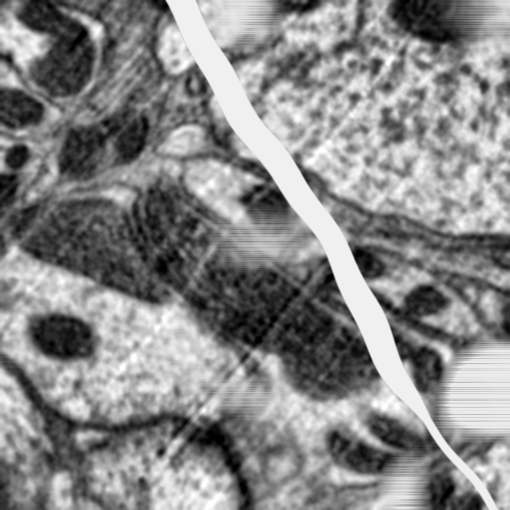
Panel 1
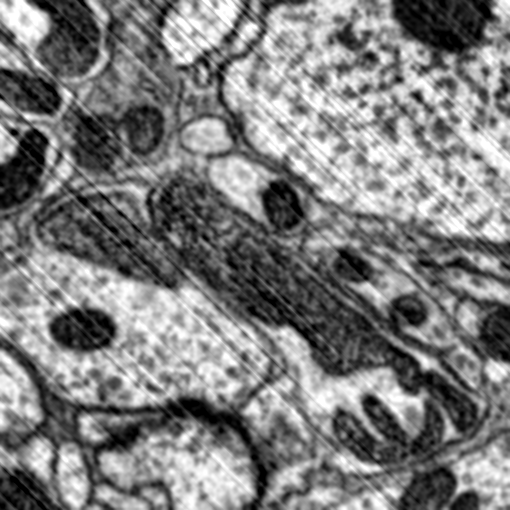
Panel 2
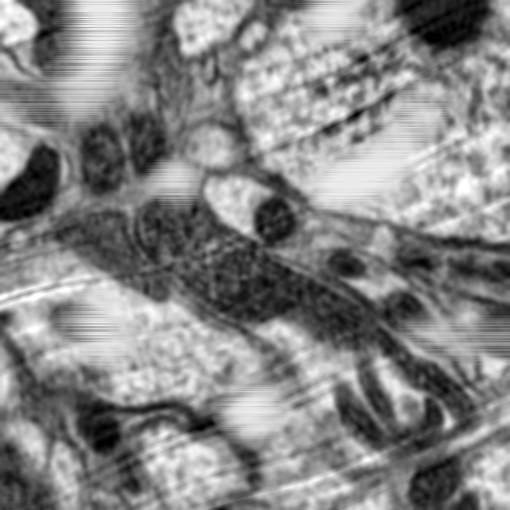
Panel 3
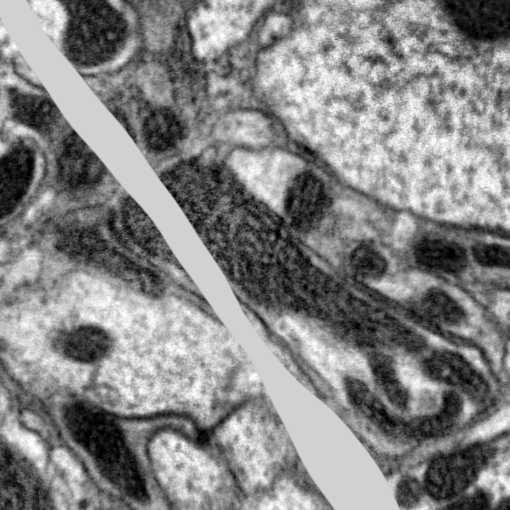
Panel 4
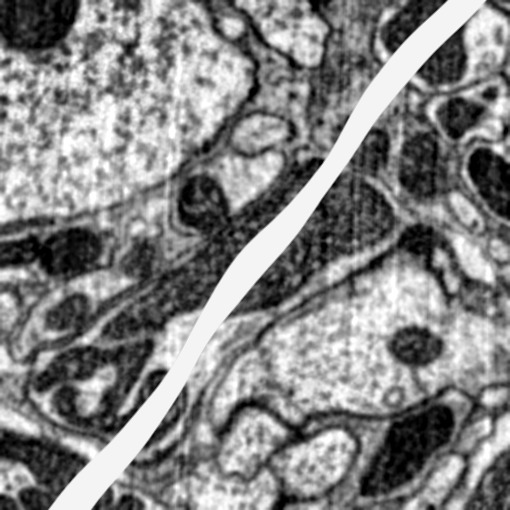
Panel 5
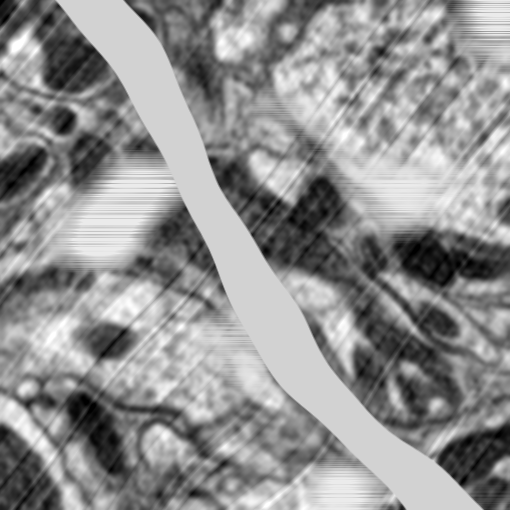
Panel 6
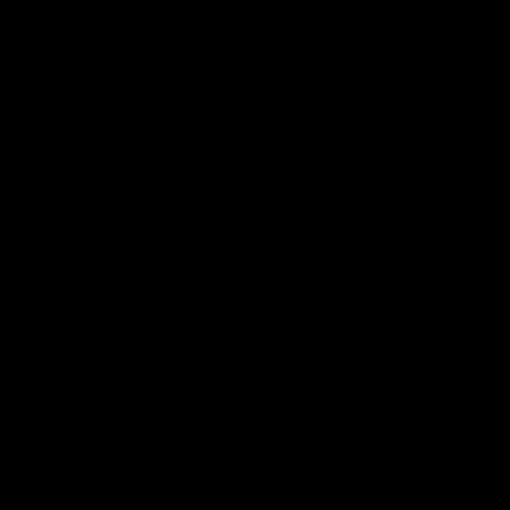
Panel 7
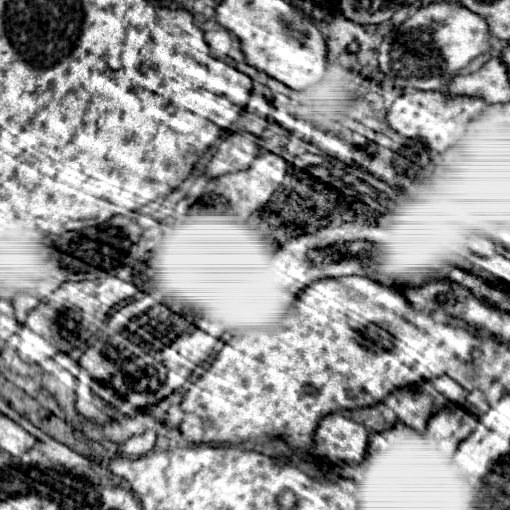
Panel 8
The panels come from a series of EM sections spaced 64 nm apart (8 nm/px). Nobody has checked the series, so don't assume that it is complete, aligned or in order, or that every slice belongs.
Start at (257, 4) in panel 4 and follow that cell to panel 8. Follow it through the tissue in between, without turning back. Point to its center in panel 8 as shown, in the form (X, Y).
(285, 46)

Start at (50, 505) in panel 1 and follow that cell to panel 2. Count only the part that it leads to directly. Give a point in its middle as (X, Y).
(73, 480)

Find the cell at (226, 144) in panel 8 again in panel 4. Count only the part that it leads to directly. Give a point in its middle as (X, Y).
(251, 129)

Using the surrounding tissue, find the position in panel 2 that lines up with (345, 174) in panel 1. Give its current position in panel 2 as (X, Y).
(332, 175)

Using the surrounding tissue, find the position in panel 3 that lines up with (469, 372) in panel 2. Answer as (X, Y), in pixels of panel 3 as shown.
(465, 367)

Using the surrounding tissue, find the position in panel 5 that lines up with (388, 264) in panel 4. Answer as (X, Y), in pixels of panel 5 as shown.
(119, 260)

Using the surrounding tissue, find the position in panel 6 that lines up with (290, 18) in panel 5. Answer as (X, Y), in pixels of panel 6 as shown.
(237, 14)

